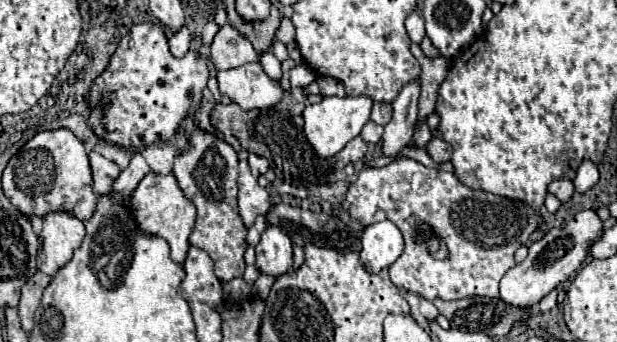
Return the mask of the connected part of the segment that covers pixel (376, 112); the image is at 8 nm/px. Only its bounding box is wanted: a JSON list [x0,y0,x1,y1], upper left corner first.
[370,103,392,127]

